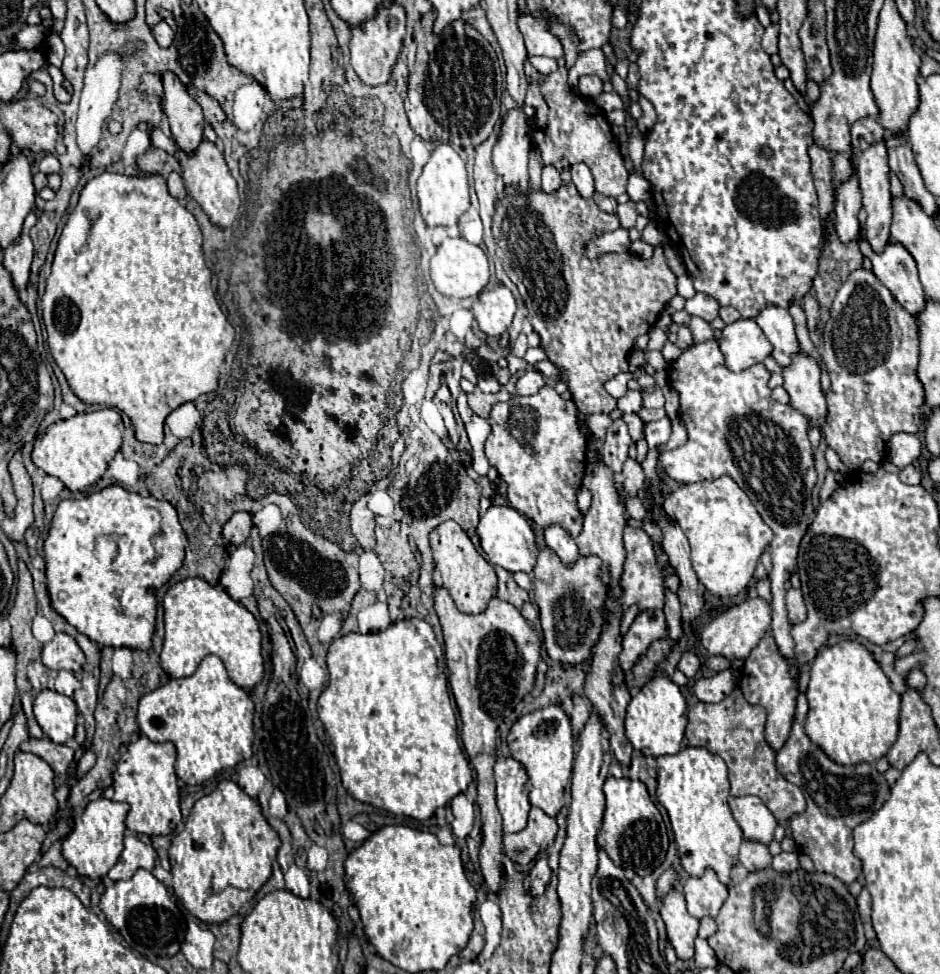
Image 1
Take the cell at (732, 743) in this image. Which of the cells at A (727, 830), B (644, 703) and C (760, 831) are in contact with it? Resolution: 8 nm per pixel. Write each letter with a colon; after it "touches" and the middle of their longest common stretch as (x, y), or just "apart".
A: touches (721, 759)
B: touches (687, 721)
C: touches (761, 801)

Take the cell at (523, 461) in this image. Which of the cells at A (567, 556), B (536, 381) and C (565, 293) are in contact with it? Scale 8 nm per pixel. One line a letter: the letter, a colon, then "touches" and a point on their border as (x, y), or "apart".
A: touches (562, 528)
B: touches (532, 393)
C: touches (577, 408)

